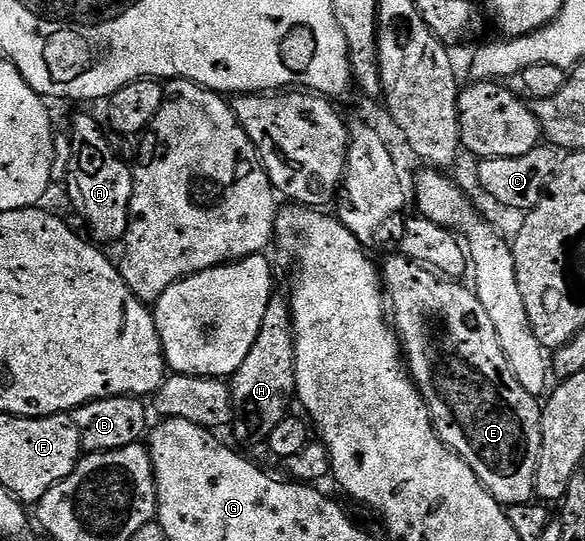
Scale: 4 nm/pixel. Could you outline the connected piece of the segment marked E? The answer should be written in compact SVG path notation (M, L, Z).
M390 254L385 257L386 265L380 268L382 287L385 299L388 301L389 311L392 313L392 324L398 333L400 347L404 353L404 363L426 401L426 408L430 412L430 420L438 431L438 436L478 475L478 481L497 498L499 504L529 504L535 499L536 466L540 462L540 446L542 445L542 404L524 386L520 386L516 374L512 374L512 366L508 366L508 358L504 358L504 350L500 350L500 338L496 338L496 329L492 326L484 306L480 306L480 298L469 287L454 278L438 275L437 272L426 267L425 264L415 264L407 256Z

